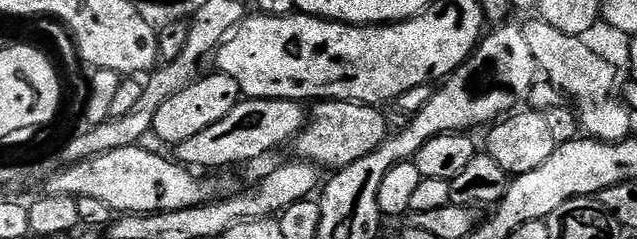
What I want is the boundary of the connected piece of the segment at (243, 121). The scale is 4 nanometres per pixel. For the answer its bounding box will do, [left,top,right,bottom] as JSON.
[176,97,308,171]

